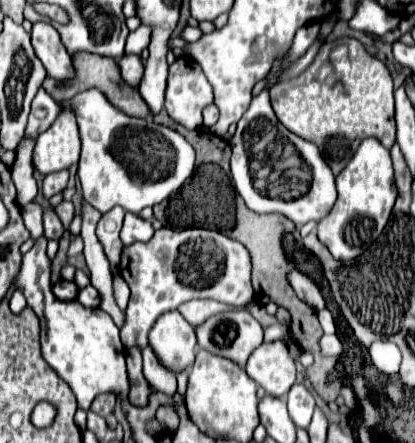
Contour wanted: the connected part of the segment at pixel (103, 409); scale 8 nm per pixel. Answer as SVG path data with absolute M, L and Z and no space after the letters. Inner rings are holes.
M101 394L101 396L97 396L97 398L93 400L93 404L91 404L91 410L93 410L95 414L103 416L103 418L109 422L109 426L115 424L113 408L115 408L115 396L113 396L113 394Z

